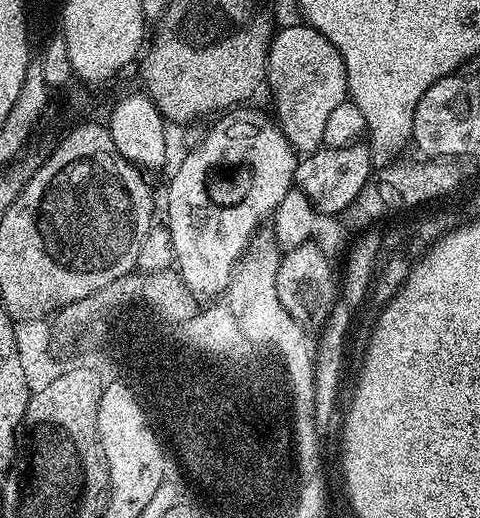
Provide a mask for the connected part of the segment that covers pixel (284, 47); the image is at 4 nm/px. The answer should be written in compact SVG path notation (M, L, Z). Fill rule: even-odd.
M308 24L282 26L270 42L266 82L274 90L275 117L290 145L296 152L305 155L316 152L324 144L323 130L327 127L328 116L339 103L348 98L346 69L341 52L321 32Z

